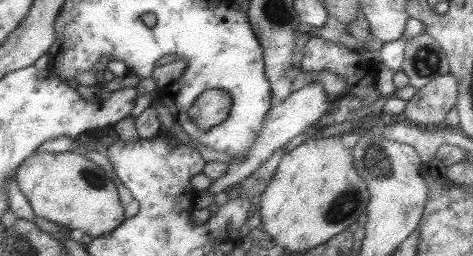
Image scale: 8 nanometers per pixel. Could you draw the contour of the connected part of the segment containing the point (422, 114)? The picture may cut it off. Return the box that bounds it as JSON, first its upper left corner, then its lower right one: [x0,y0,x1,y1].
[401,73,457,127]

